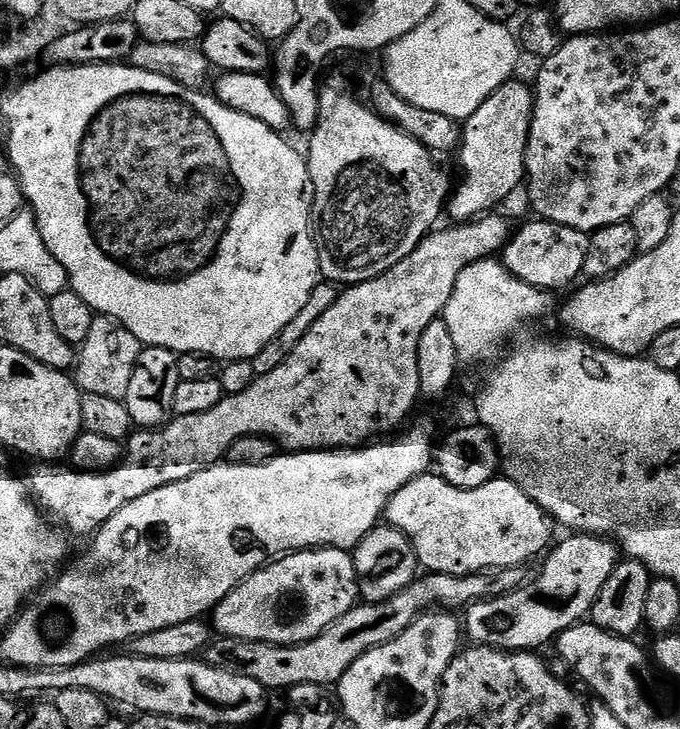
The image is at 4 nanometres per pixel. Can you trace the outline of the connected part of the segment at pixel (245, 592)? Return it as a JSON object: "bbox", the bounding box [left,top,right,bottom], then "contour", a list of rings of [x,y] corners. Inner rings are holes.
{"bbox":[210,548,357,648],"contour":[[[313,548],[285,554],[259,568],[253,576],[247,576],[221,604],[216,605],[210,616],[210,624],[221,637],[230,640],[266,642],[289,648],[318,638],[357,604],[356,571],[351,555],[343,548]]]}

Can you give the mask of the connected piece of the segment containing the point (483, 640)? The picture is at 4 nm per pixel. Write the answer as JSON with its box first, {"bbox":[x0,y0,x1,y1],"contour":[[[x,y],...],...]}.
{"bbox":[466,534,622,652],"contour":[[[568,534],[568,537],[557,543],[543,557],[544,569],[536,576],[536,581],[525,583],[523,588],[496,600],[481,600],[479,604],[467,609],[466,636],[473,645],[499,648],[501,652],[532,652],[540,650],[543,644],[551,645],[556,637],[568,628],[581,623],[591,613],[594,602],[598,602],[598,594],[602,594],[602,586],[606,586],[606,578],[616,569],[622,553],[615,543],[598,536],[587,534]]]}

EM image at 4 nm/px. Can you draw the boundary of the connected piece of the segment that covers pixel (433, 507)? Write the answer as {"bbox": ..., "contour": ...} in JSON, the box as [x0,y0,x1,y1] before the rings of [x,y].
{"bbox":[386,474,554,576],"contour":[[[439,474],[419,476],[410,482],[406,482],[406,486],[402,486],[402,490],[398,490],[398,494],[394,494],[394,498],[390,498],[386,520],[391,527],[398,529],[411,542],[412,549],[416,555],[417,565],[421,569],[428,572],[437,572],[438,574],[450,574],[451,576],[473,576],[476,572],[486,572],[498,568],[519,568],[527,565],[527,560],[532,560],[535,556],[537,558],[543,557],[553,543],[552,528],[554,529],[554,521],[549,516],[548,511],[542,506],[538,506],[538,502],[534,502],[534,498],[527,496],[519,486],[507,478],[491,480],[486,482],[486,486],[478,486],[474,490],[462,490],[461,488],[450,486],[450,482],[446,482]]]}

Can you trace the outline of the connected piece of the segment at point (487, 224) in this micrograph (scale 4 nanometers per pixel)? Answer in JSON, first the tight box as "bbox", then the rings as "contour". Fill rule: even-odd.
{"bbox":[26,214,510,536],"contour":[[[485,214],[471,222],[452,226],[456,228],[441,227],[433,230],[408,257],[392,269],[373,280],[345,287],[337,295],[334,306],[330,306],[330,310],[326,310],[326,314],[322,314],[322,318],[310,326],[306,338],[294,346],[294,354],[290,354],[290,358],[286,358],[278,370],[270,370],[270,374],[255,377],[253,384],[244,393],[225,395],[218,406],[214,406],[214,410],[206,410],[206,414],[176,416],[159,430],[133,431],[128,444],[126,440],[126,451],[132,455],[132,460],[140,460],[140,468],[123,468],[117,464],[106,472],[86,473],[73,468],[56,468],[60,466],[52,464],[38,464],[26,476],[29,496],[42,512],[57,525],[62,524],[60,526],[69,533],[72,531],[90,536],[99,531],[101,525],[114,514],[118,514],[123,506],[134,502],[135,498],[142,498],[162,486],[182,482],[221,463],[238,438],[266,436],[275,440],[285,453],[323,452],[338,448],[359,448],[367,445],[373,437],[380,438],[403,429],[409,423],[408,415],[416,408],[416,400],[421,399],[418,346],[423,332],[432,322],[443,317],[444,307],[450,302],[450,294],[454,294],[454,286],[463,272],[475,266],[479,260],[503,253],[508,245],[510,227],[502,217],[496,215]]]}

